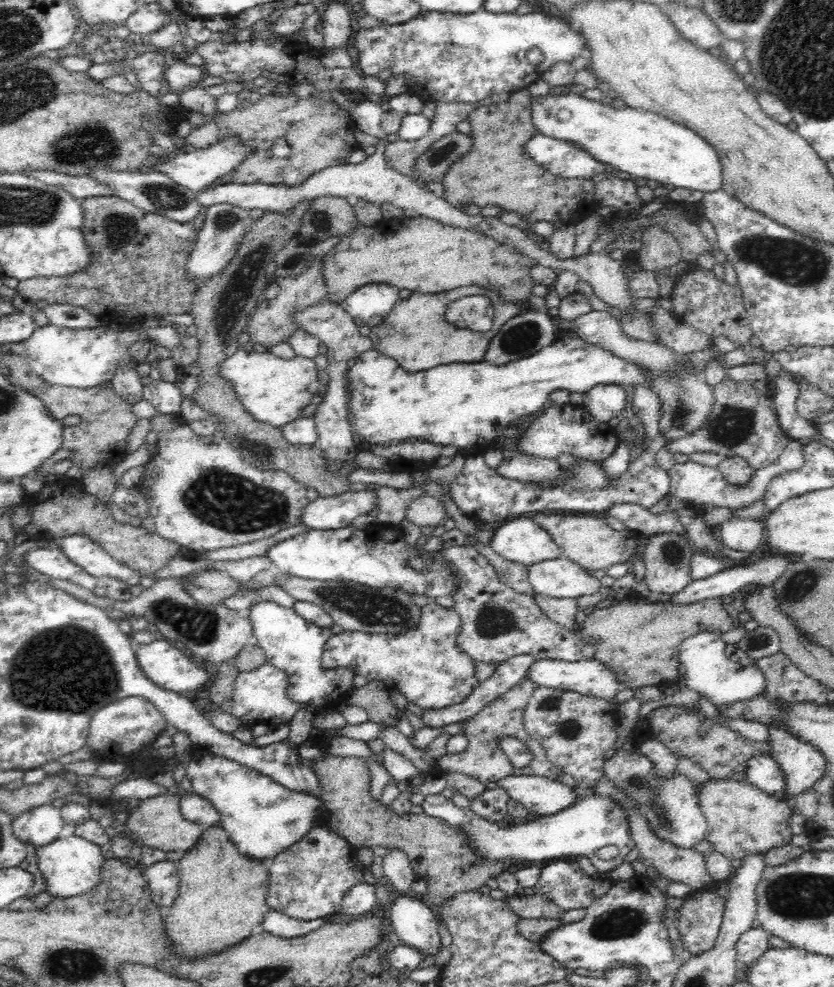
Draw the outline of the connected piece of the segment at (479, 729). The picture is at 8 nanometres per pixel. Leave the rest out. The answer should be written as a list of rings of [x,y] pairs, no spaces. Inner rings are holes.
[[[524,677],[520,682],[516,683],[516,686],[512,686],[506,692],[500,694],[498,698],[488,702],[478,714],[462,720],[462,734],[468,739],[467,749],[460,753],[450,754],[446,752],[440,758],[435,759],[437,771],[443,773],[459,772],[475,778],[485,785],[488,782],[498,782],[498,780],[502,780],[506,776],[520,775],[543,776],[550,778],[550,780],[558,780],[558,775],[562,773],[561,768],[548,760],[545,748],[528,734],[523,725],[524,709],[536,687],[536,683],[532,682],[528,677]],[[504,736],[517,738],[528,747],[528,750],[532,752],[532,762],[528,766],[520,769],[512,766],[512,762],[510,762],[510,759],[506,757],[506,753],[498,745],[498,740],[504,738]]]

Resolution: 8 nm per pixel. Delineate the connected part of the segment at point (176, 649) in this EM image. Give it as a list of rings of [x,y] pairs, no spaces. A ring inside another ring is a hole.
[[[158,637],[151,644],[137,645],[137,658],[140,669],[144,671],[144,675],[160,688],[172,692],[192,692],[192,690],[200,690],[202,686],[209,686],[210,680],[213,679],[212,672],[200,664],[183,651],[179,646]]]

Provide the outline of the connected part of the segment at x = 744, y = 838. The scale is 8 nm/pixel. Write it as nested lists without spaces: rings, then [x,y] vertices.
[[[731,778],[711,779],[702,783],[699,793],[700,809],[707,820],[706,840],[711,847],[729,860],[742,859],[758,852],[767,853],[773,848],[790,842],[790,814],[792,803],[783,798],[768,795],[750,783],[738,782]]]

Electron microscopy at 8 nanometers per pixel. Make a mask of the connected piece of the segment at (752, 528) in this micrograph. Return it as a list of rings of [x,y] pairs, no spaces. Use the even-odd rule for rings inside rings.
[[[730,518],[719,528],[720,541],[731,550],[754,553],[764,536],[764,520]]]

